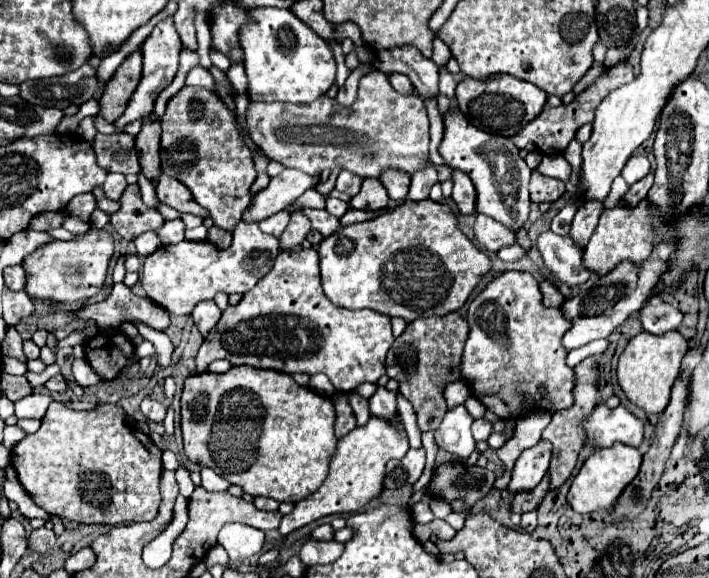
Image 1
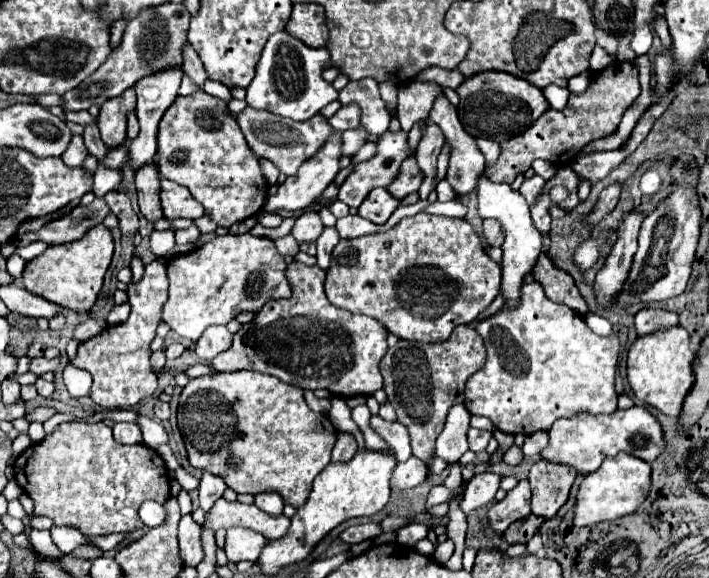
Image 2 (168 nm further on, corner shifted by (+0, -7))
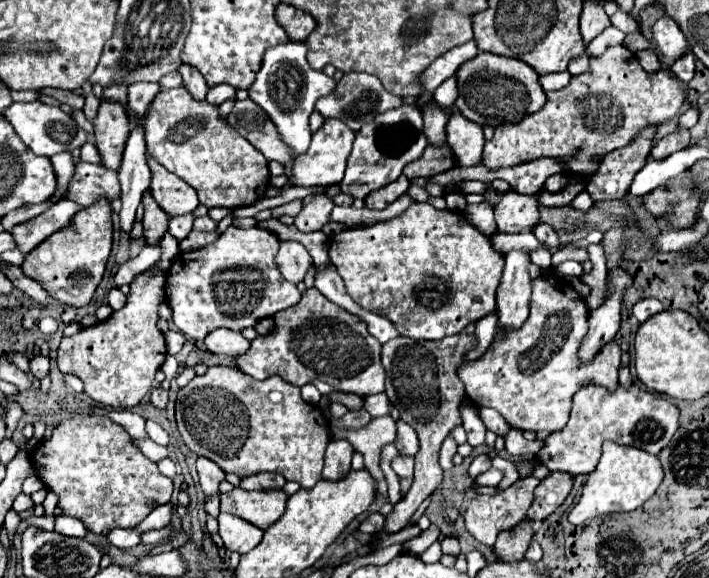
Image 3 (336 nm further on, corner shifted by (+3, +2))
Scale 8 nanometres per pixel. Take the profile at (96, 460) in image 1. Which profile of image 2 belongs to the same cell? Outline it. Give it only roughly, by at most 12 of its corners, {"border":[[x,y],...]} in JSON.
{"border":[[63,422],[13,464],[37,516],[143,528],[169,472],[103,422]]}

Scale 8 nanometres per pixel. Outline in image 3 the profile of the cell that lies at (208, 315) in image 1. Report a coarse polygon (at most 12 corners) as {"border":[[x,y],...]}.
{"border":[[214,329],[204,345],[212,353],[240,355],[248,339],[232,329]]}

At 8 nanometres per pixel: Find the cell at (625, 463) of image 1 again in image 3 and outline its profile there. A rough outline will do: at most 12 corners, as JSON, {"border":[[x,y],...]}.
{"border":[[606,441],[572,525],[632,511],[654,495],[658,457]]}

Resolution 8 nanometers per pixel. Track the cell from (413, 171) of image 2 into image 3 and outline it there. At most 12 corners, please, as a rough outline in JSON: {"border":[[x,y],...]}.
{"border":[[428,145],[404,167],[408,179],[432,177],[454,167],[448,145]]}

